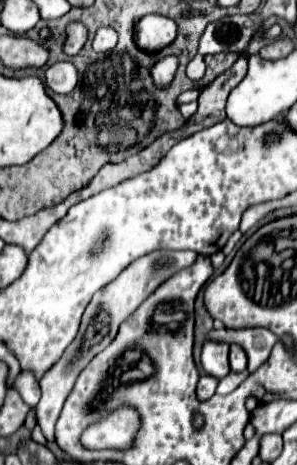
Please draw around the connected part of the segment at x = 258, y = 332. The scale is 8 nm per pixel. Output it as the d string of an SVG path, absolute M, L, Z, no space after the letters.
M223 327L219 331L211 331L209 339L241 345L249 357L249 371L255 371L269 357L269 353L277 341L277 337L263 327L261 329L259 327L247 327L247 329Z

